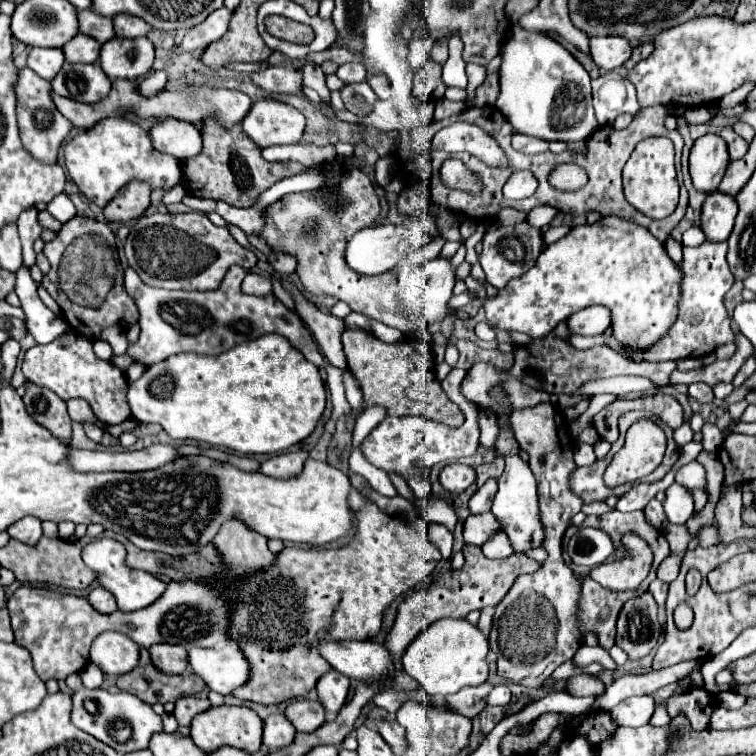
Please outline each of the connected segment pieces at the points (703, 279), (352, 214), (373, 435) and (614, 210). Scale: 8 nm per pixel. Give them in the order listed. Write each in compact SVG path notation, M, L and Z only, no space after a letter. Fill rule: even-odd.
M701 243L697 247L683 247L683 299L679 305L679 317L675 325L669 329L669 333L657 343L657 349L651 349L651 353L633 353L633 349L625 349L625 345L617 345L617 341L611 339L611 333L605 331L597 337L585 337L585 335L573 335L567 339L567 343L575 349L589 349L595 345L609 345L615 351L621 351L629 355L633 361L673 361L677 357L707 357L717 347L735 343L737 331L731 325L731 317L725 309L723 297L731 289L735 277L727 265L727 243Z
M351 169L341 177L337 195L345 201L345 205L337 211L329 211L331 207L325 205L331 201L325 189L303 191L303 193L289 193L269 205L265 209L265 225L261 231L261 239L267 241L269 247L281 253L289 253L297 259L299 279L305 291L313 295L331 295L339 301L345 301L353 311L361 311L371 315L375 321L381 321L389 327L403 331L405 335L415 331L427 331L425 321L409 321L409 317L401 317L397 313L397 273L395 269L381 273L381 275L359 275L357 271L349 269L345 263L345 247L347 241L363 227L369 227L381 213L379 197L373 189L371 179L359 171Z
M451 369L449 375L445 377L445 379L449 379L449 399L455 401L465 415L465 423L461 427L451 429L451 427L445 427L445 425L439 425L439 423L433 423L433 421L421 419L421 417L387 415L361 443L361 453L365 455L365 459L371 465L375 465L387 473L401 475L409 483L409 487L413 489L413 494L417 499L429 497L432 490L429 474L435 463L451 463L451 461L471 457L477 453L477 447L479 447L477 409L473 409L473 405L459 393L459 385L461 385L463 377L465 377L463 369Z
M659 105L659 107L643 107L643 109L639 109L639 113L633 117L633 121L631 121L629 127L617 131L613 125L603 125L603 127L599 127L593 135L589 135L587 141L573 143L573 153L571 153L571 151L565 151L565 153L561 153L561 155L555 155L555 153L551 153L551 151L545 151L545 153L541 153L541 155L523 155L523 153L519 153L519 151L515 151L515 149L511 147L511 125L509 125L507 117L505 117L499 109L495 109L495 107L469 107L469 109L463 109L463 111L461 111L459 115L455 115L455 117L449 117L449 119L443 119L443 121L431 121L431 123L427 123L427 125L415 127L415 129L409 133L409 135L411 135L411 147L409 147L409 157L405 157L405 159L415 159L419 153L429 151L433 133L437 133L437 129L441 129L441 127L453 123L453 121L469 121L469 123L481 125L487 133L493 133L493 137L497 137L497 141L503 143L503 149L509 153L509 159L513 161L513 165L511 165L509 169L493 169L493 167L481 165L481 161L477 161L477 157L473 157L473 155L469 155L469 153L453 153L453 155L451 155L451 153L433 151L433 153L431 153L431 159L433 159L431 189L433 189L433 201L435 201L435 203L439 203L439 205L443 205L445 209L449 209L449 211L453 211L453 213L457 213L457 215L461 215L461 217L467 217L467 219L479 217L479 209L483 211L481 215L485 215L485 211L489 213L491 209L505 209L505 207L513 207L513 209L517 209L517 211L525 211L525 213L527 213L527 211L531 211L531 209L537 207L537 205L551 205L551 207L555 207L555 209L559 209L559 211L577 213L577 215L585 215L587 211L597 211L597 213L601 213L601 215L619 215L619 217L637 221L639 225L647 227L655 237L659 237L661 241L665 241L665 237L671 233L671 229L683 219L685 209L687 209L687 189L683 187L683 179L681 179L679 155L677 155L677 159L675 159L675 169L677 169L677 179L681 181L681 201L679 201L677 209L675 209L669 217L665 217L665 219L661 219L661 221L651 219L651 217L645 217L641 211L637 211L633 205L629 205L629 203L625 201L625 197L623 197L623 187L621 187L621 171L623 171L623 165L627 163L627 159L629 159L633 147L635 147L639 141L647 139L647 137L659 137L659 135L661 135L661 137L667 137L673 141L675 153L681 153L681 149L683 149L683 139L681 139L681 135L679 135L677 131L667 131L665 125L663 125L663 121L665 121L667 115L669 115L669 111L667 111L665 107L661 109L661 105ZM449 157L461 159L469 169L473 169L475 173L481 175L481 179L483 179L483 193L481 193L481 197L479 197L477 201L473 199L473 203L477 203L477 209L471 209L471 205L469 205L469 195L465 195L463 191L453 191L453 189L443 187L443 183L441 183L441 179L439 179L439 169L441 169L441 163L443 163L445 159L449 159ZM561 161L573 161L573 163L583 165L583 167L587 169L589 183L587 183L585 187L577 189L577 191L557 191L557 189L553 189L553 187L547 183L547 175L549 175L549 169L551 169L555 163L561 163ZM513 169L517 169L517 171L531 171L531 173L537 177L539 187L537 187L537 191L535 191L531 197L521 199L521 201L507 201L507 199L501 197L501 187L503 187L505 181L511 177L511 173L515 173Z

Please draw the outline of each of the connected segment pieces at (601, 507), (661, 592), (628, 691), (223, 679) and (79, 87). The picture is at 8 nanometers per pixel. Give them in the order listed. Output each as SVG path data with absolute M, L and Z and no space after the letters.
M595 501L595 503L589 503L589 505L583 505L583 513L585 515L603 515L603 513L609 513L609 511L613 511L613 509L603 501Z
M655 579L651 585L649 585L649 593L653 595L653 599L657 601L657 605L663 609L665 607L665 599L667 599L667 583L663 583L663 581L659 581L659 579Z
M685 661L685 663L673 665L673 667L667 667L667 669L659 669L659 671L623 675L601 697L595 699L595 707L611 711L615 705L619 705L623 699L627 699L631 695L651 695L659 687L675 683L681 675L689 675L689 671L693 667L697 667L697 663Z
M233 643L219 649L191 647L187 659L193 673L199 675L209 689L221 695L229 695L237 685L243 685L249 675L249 665Z
M65 63L57 77L51 81L51 87L61 97L81 103L97 103L107 97L111 81L105 77L97 63L91 65Z

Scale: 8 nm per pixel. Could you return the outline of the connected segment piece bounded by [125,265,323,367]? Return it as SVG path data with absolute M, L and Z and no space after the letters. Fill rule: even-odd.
M231 265L223 277L223 283L215 291L167 291L145 285L133 269L127 269L125 289L129 297L135 301L141 315L139 317L141 335L135 345L129 345L127 349L129 357L143 367L151 367L175 353L219 355L243 341L257 339L265 333L277 333L287 337L291 345L297 347L311 363L321 367L323 357L317 349L317 343L311 337L311 331L303 327L301 317L295 315L291 309L287 309L275 295L257 297L241 293L241 281L245 275L247 269L243 269L241 265ZM211 335L219 335L223 339L219 349L211 349L207 345L207 339Z

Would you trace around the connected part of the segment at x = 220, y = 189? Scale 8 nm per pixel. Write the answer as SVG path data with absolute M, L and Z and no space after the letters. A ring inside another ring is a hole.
M207 117L201 123L203 149L197 157L189 157L189 161L181 161L183 183L189 195L193 197L209 197L221 199L233 207L251 207L255 197L265 191L275 181L301 173L305 167L295 161L285 163L269 163L261 155L261 147L257 147L243 131L241 125L233 125L225 129L215 117Z

